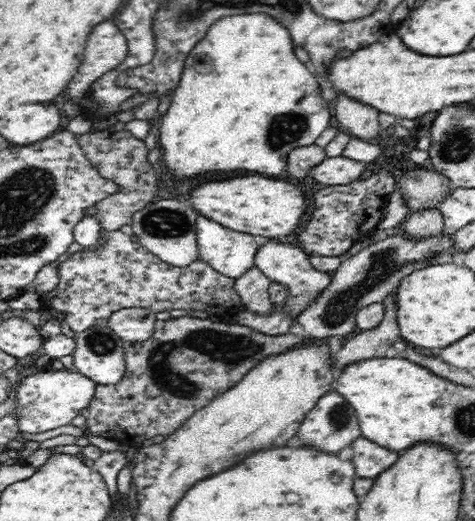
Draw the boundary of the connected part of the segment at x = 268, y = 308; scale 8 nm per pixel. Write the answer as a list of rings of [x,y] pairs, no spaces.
[[[256,267],[250,269],[235,279],[234,290],[240,295],[241,304],[252,314],[268,316],[274,312],[274,305],[269,301],[269,289],[271,281]]]

